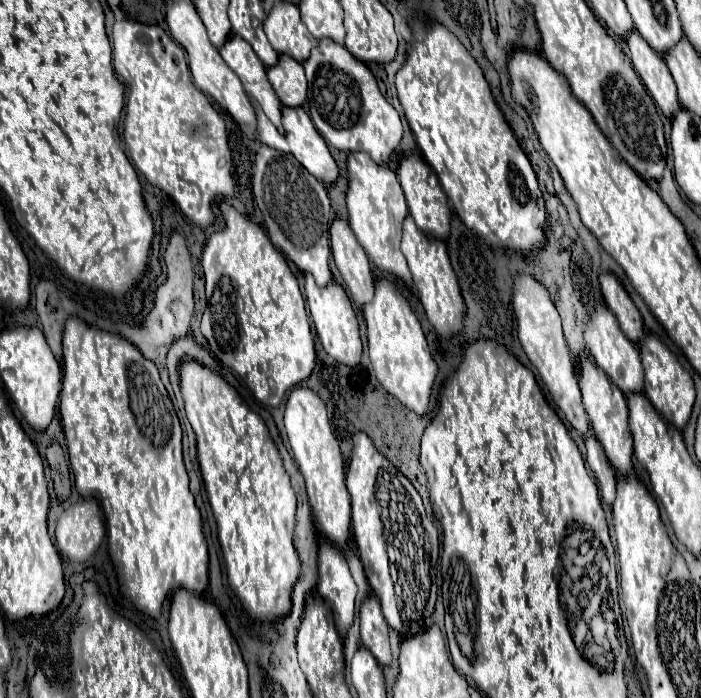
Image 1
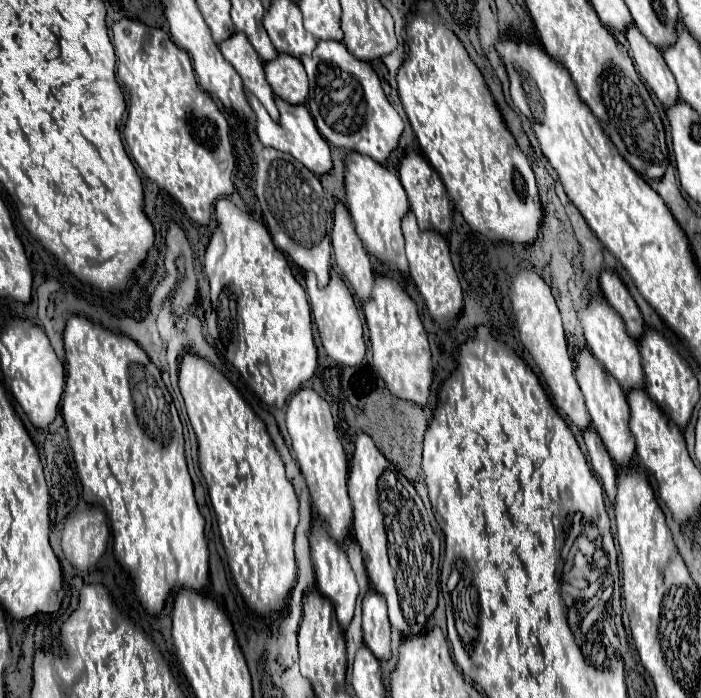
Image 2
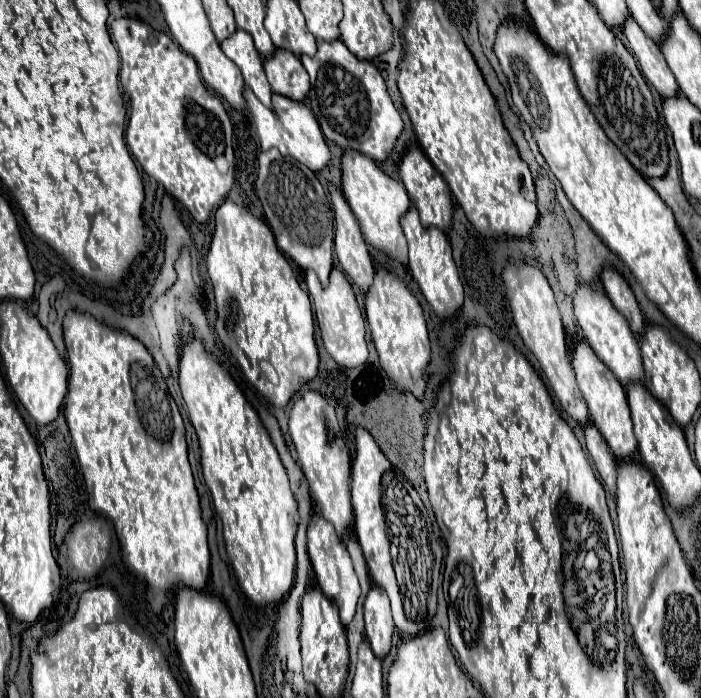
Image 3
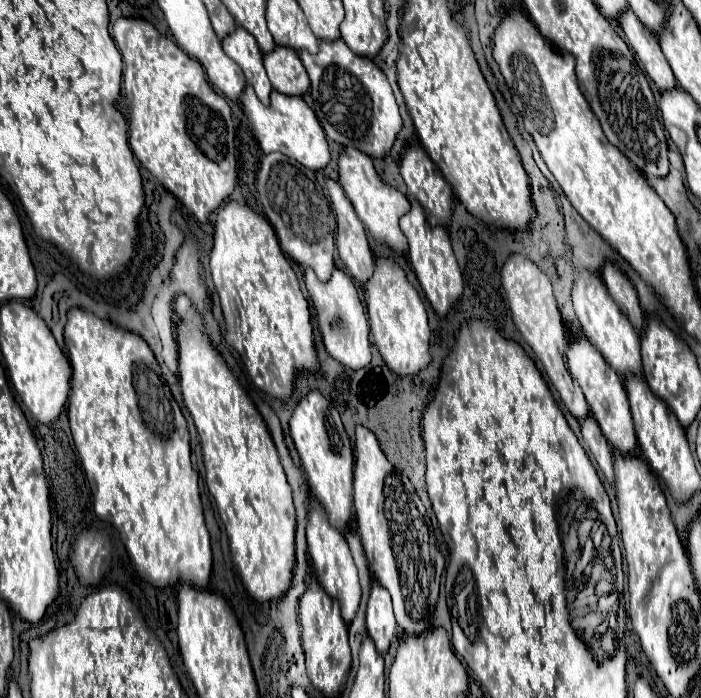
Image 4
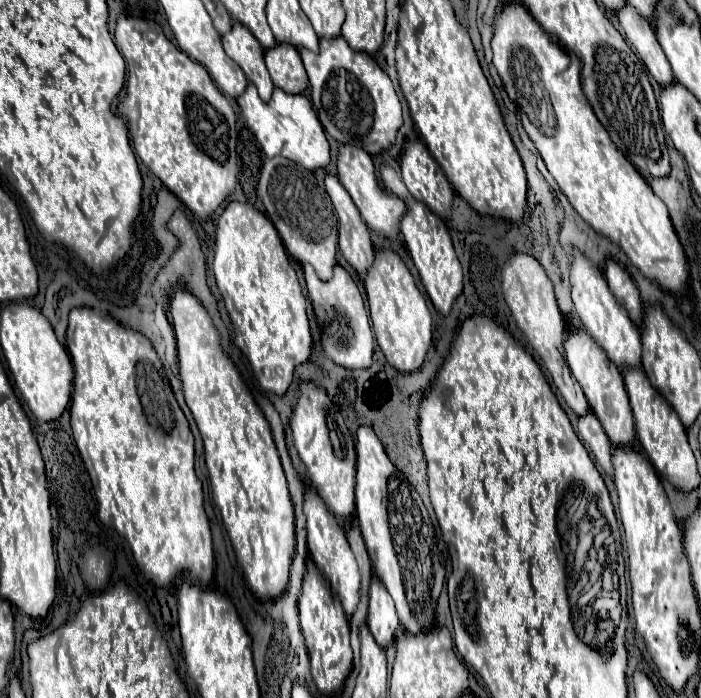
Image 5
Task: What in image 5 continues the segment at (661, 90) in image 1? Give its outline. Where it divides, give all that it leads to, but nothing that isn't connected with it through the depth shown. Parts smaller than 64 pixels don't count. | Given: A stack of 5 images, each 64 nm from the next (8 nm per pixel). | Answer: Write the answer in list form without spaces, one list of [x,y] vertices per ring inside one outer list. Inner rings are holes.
[[[626,4],[620,12],[616,12],[616,16],[624,28],[628,42],[632,44],[632,48],[636,50],[636,54],[640,56],[640,60],[644,62],[652,78],[660,86],[672,84],[674,82],[672,70],[668,68],[668,60],[656,40],[656,34],[650,22],[644,20],[640,14],[636,14],[636,8],[632,8],[630,4]]]

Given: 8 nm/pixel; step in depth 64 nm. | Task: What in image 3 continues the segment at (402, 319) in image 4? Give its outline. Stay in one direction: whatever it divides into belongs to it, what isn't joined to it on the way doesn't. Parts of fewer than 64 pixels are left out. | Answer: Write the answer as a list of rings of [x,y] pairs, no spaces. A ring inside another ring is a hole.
[[[378,270],[374,274],[374,284],[366,294],[366,320],[370,326],[372,342],[378,352],[378,362],[382,370],[392,380],[398,392],[410,392],[418,400],[424,398],[426,392],[426,368],[430,362],[430,340],[428,328],[418,300],[406,288],[406,284],[390,274],[388,270]]]

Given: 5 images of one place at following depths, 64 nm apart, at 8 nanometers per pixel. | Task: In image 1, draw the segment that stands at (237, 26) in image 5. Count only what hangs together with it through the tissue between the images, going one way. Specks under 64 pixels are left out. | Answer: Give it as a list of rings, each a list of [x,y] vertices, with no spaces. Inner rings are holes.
[[[230,36],[226,44],[220,48],[220,56],[240,78],[246,94],[260,104],[260,108],[270,118],[270,122],[278,128],[278,132],[284,132],[280,124],[280,108],[282,108],[280,100],[276,92],[272,92],[272,86],[268,84],[264,64],[260,64],[256,52],[248,48],[248,42],[240,36]]]

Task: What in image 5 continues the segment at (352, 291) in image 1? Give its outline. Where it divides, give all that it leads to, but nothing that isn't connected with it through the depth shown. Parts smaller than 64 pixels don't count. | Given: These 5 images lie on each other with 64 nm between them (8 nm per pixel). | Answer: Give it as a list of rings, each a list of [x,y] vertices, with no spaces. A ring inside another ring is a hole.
[[[328,174],[324,178],[324,184],[338,214],[338,248],[346,262],[362,278],[374,262],[374,248],[370,242],[368,228],[360,212],[356,212],[356,206],[352,204],[348,192],[344,192],[344,186],[340,186],[338,178]]]

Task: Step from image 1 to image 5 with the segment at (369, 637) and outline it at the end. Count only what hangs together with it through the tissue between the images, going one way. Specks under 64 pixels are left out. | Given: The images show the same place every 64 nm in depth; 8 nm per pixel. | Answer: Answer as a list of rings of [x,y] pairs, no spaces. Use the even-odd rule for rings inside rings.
[[[374,576],[370,584],[370,608],[368,608],[368,628],[380,648],[388,648],[394,640],[400,622],[396,616],[394,600],[388,590]]]

